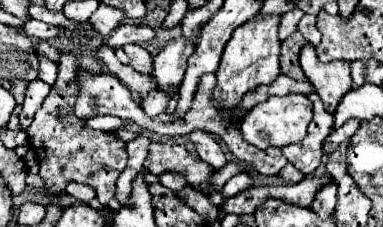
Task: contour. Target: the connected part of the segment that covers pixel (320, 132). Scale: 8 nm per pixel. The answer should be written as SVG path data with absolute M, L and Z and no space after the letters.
M315 91L309 93L307 99L313 103L315 123L311 123L307 137L301 143L291 143L283 147L283 155L305 175L313 173L319 167L323 157L323 141L329 135L333 123L333 115L323 107L323 101Z

